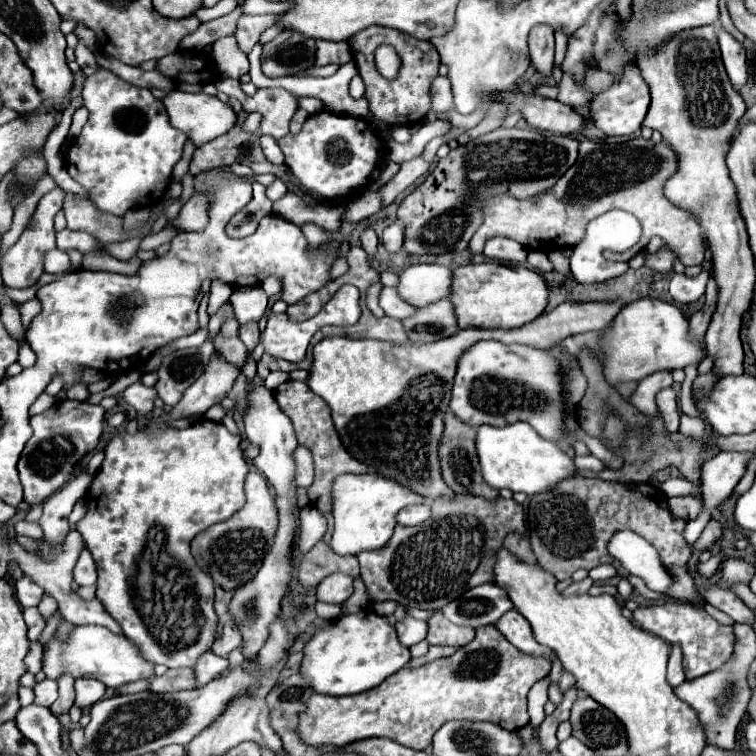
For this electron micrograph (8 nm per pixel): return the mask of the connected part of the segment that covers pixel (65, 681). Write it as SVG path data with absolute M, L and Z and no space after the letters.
M59 677L57 683L59 683L59 697L57 697L57 701L51 705L51 713L53 713L55 717L61 717L61 715L69 713L73 701L75 701L75 691L73 691L75 679L73 679L73 677Z

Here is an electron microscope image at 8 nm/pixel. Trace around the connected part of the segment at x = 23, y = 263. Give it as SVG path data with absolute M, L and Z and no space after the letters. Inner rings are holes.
M59 187L51 189L49 193L45 193L41 197L41 201L37 203L37 209L33 213L33 229L25 229L19 237L19 241L5 253L3 261L1 261L1 275L3 275L3 283L7 287L15 287L15 289L27 289L33 287L41 273L41 253L45 253L45 249L53 249L55 247L55 229L53 229L53 217L55 213L61 209L61 201L63 201L63 191Z

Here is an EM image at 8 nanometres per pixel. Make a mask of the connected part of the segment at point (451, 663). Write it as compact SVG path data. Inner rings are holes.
M485 625L485 629L477 629L475 641L465 649L413 671L399 669L377 689L347 697L313 693L307 711L299 717L299 733L311 745L343 747L359 739L389 737L409 749L423 751L431 745L435 731L451 719L491 721L503 729L521 729L529 723L527 693L549 671L549 659L519 651L495 625Z

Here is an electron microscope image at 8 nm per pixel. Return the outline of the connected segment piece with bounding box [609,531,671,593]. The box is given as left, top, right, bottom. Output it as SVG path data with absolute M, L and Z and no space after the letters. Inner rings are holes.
M619 531L609 541L609 553L629 575L641 577L649 589L665 593L671 587L671 575L665 573L657 551L643 537L631 531Z

